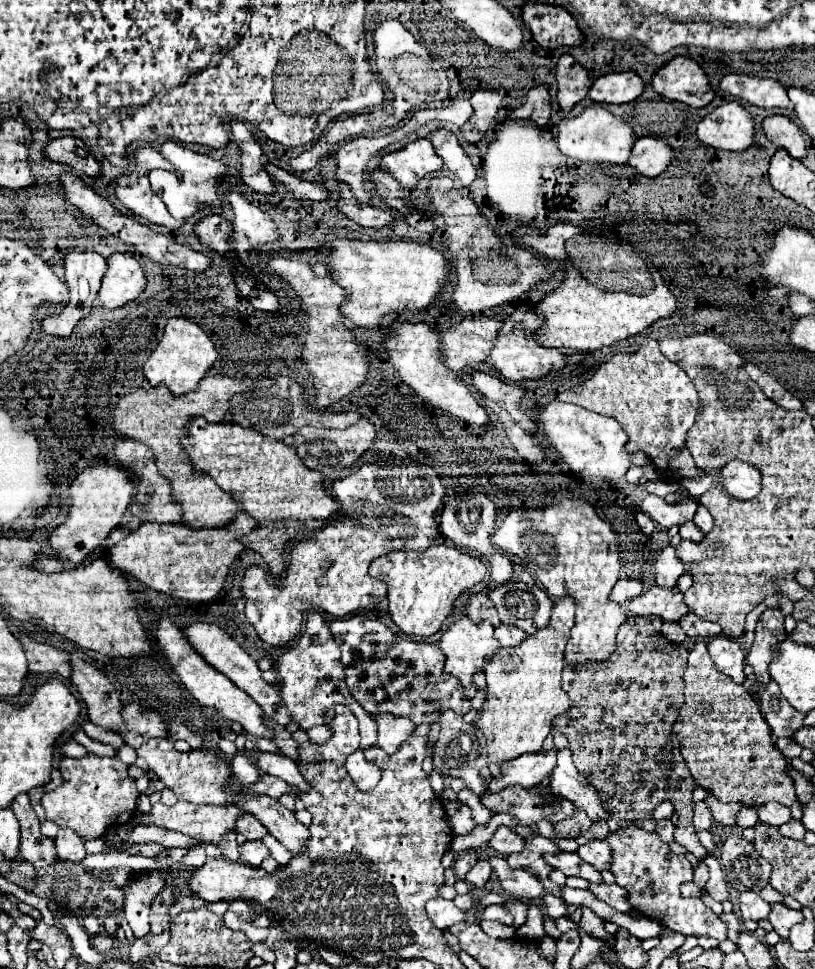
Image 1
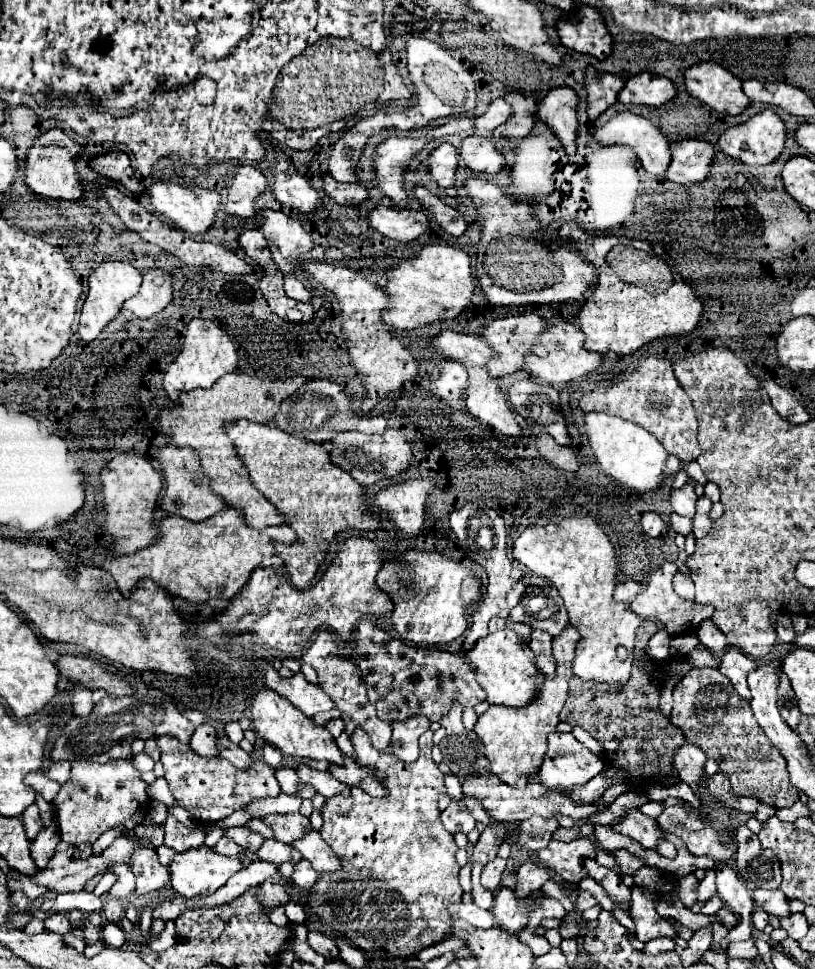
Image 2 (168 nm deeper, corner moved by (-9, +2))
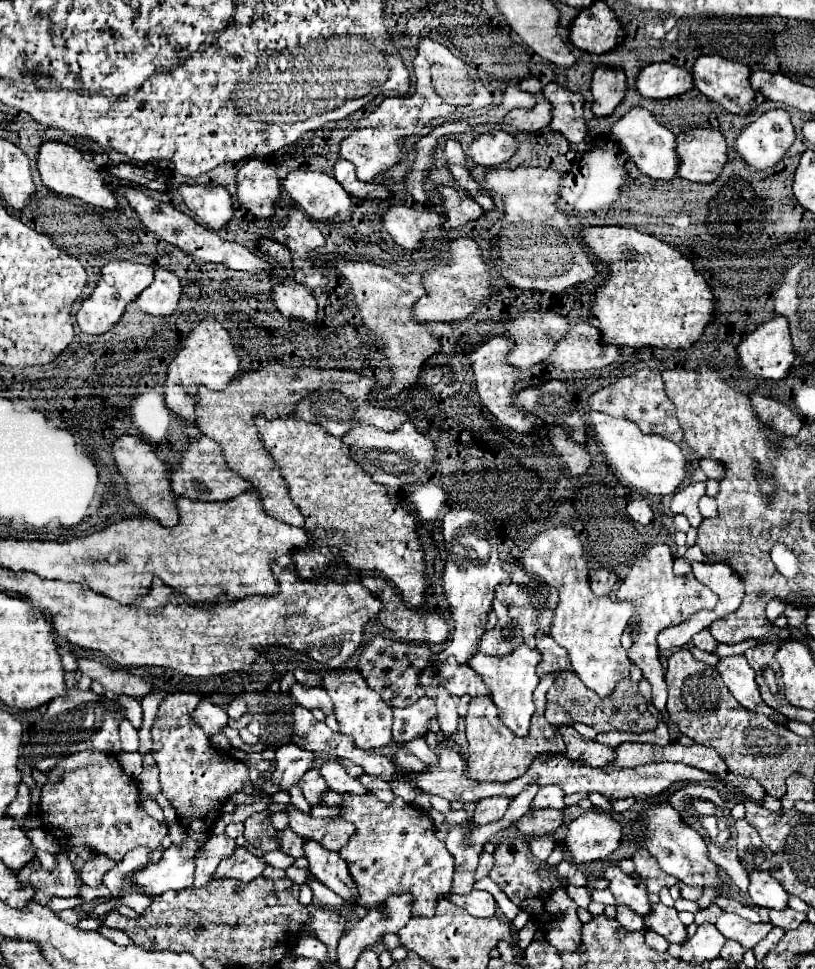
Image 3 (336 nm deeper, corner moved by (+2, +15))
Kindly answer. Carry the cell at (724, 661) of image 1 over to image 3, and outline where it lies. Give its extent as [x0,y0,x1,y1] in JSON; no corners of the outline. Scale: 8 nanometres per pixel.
[716,655,770,713]

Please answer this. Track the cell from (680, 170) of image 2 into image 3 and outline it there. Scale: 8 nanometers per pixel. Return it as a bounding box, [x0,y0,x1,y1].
[678,129,726,183]

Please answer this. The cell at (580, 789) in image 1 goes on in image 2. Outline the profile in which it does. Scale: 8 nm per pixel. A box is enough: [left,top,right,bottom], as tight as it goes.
[613,808,665,850]

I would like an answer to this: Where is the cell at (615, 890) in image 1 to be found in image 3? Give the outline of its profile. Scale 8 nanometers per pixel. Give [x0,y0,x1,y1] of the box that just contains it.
[642,903,686,943]

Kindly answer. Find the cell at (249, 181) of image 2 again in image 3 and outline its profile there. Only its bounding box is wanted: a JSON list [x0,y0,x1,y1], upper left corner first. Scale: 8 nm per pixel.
[236,159,280,217]

